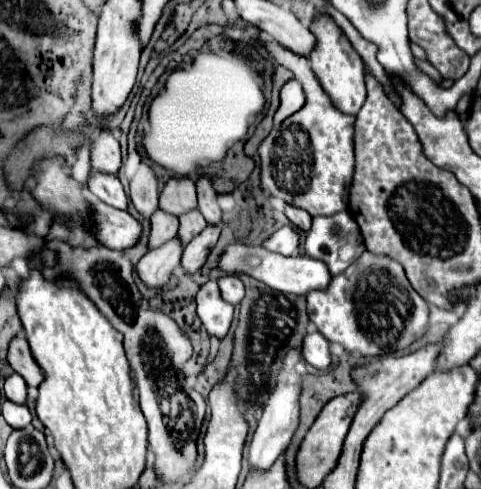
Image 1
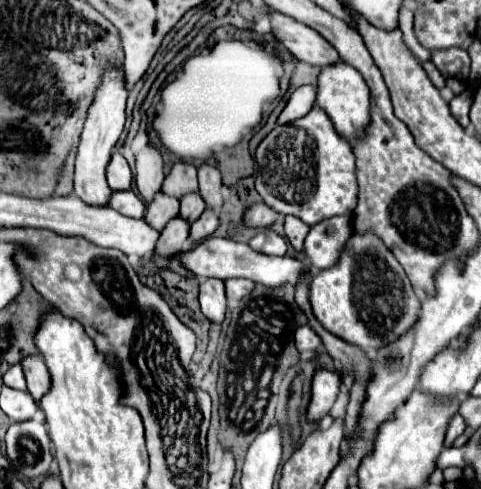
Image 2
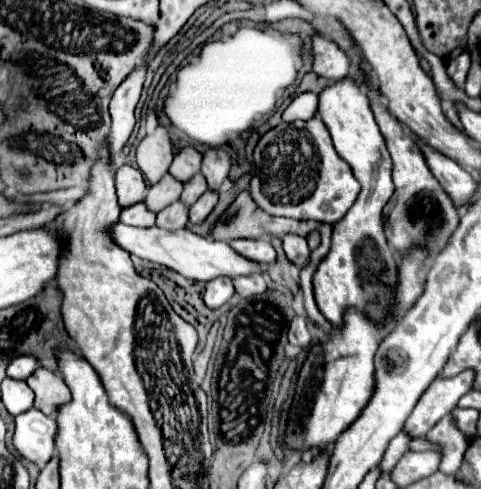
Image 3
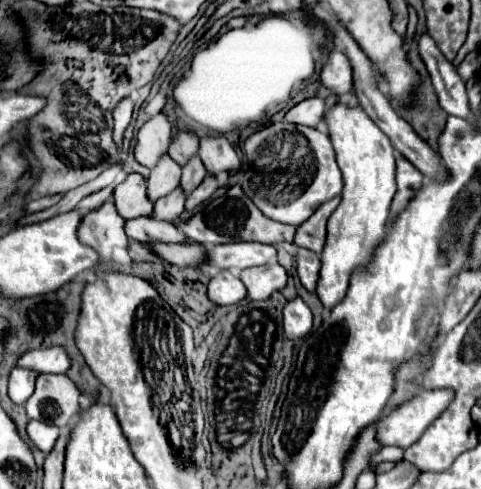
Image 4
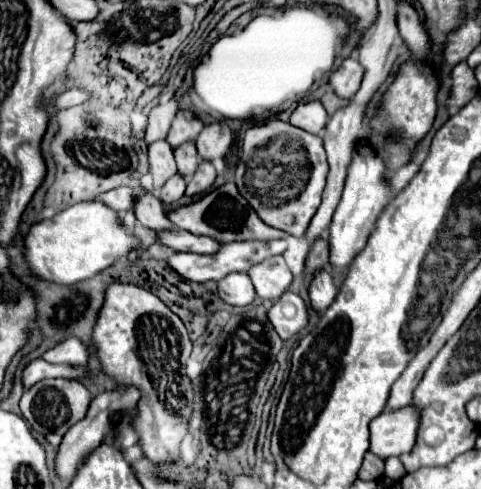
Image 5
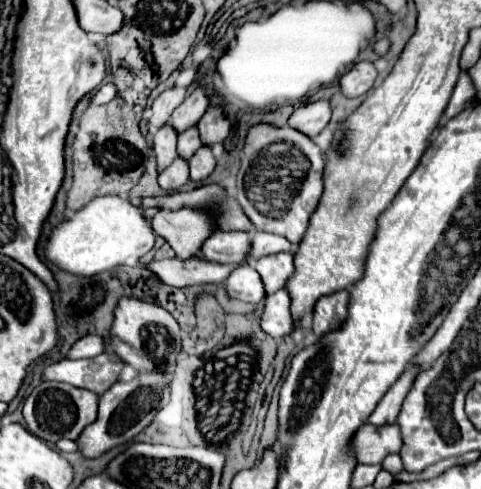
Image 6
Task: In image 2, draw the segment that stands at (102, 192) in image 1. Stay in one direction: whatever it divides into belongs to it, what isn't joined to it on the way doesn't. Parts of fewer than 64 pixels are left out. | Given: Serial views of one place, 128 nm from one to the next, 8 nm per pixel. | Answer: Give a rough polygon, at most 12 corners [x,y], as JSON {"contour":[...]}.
{"contour":[[114,192],[110,206],[128,218],[142,218],[136,192]]}

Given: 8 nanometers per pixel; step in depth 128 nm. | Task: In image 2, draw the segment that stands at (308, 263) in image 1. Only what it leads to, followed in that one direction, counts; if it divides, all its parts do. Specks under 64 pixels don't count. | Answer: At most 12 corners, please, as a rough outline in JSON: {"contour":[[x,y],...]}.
{"contour":[[210,236],[178,252],[198,278],[248,278],[270,288],[306,270],[288,256]]}

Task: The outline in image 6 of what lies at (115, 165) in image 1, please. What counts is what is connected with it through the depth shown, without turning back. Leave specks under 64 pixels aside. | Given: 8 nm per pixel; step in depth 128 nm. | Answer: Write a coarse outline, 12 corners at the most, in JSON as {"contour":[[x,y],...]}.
{"contour":[[200,208],[160,210],[152,228],[178,258],[200,254],[212,216]]}

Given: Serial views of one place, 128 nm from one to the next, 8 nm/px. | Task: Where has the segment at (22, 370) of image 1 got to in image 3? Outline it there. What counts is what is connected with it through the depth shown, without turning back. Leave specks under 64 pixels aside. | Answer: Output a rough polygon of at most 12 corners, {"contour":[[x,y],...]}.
{"contour":[[46,368],[26,382],[34,408],[52,418],[72,400],[66,382]]}

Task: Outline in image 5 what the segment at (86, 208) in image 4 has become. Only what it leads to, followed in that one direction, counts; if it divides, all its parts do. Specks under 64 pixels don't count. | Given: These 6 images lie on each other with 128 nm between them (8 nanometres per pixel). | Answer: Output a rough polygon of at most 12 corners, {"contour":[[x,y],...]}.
{"contour":[[116,188],[102,194],[106,206],[114,210],[130,210],[136,192],[128,188]]}

